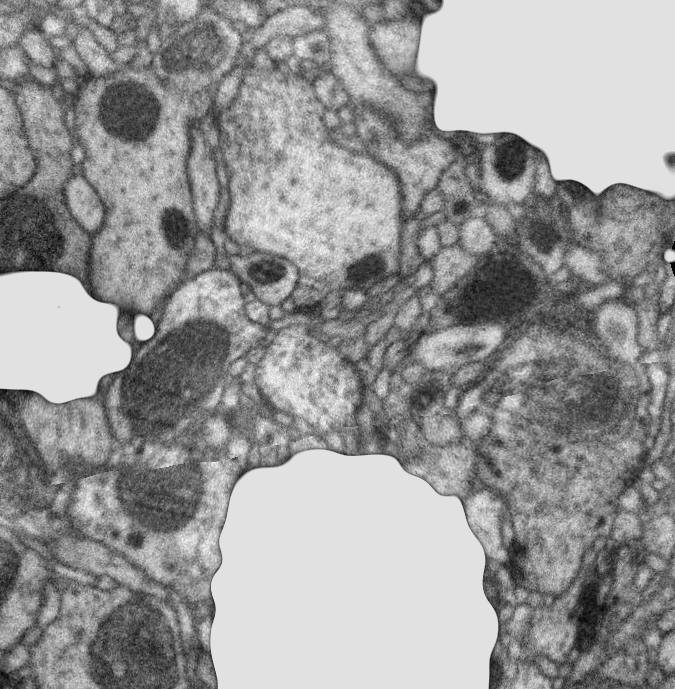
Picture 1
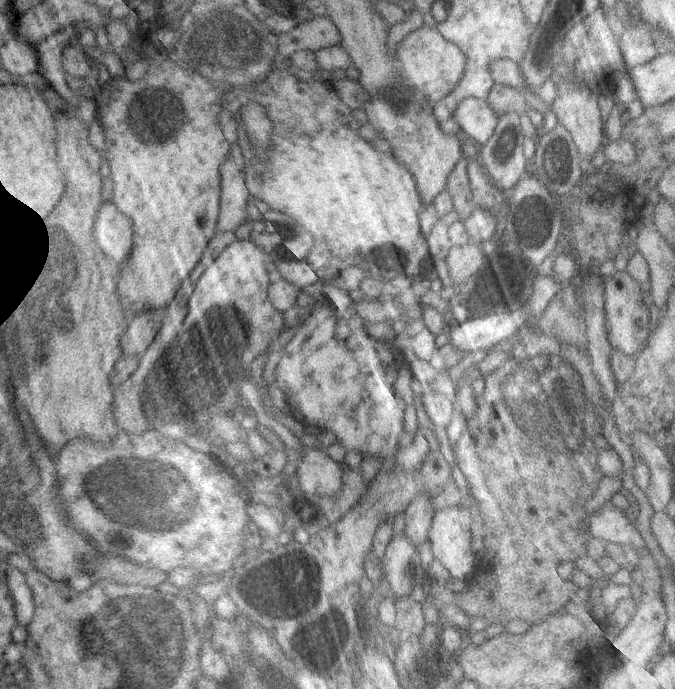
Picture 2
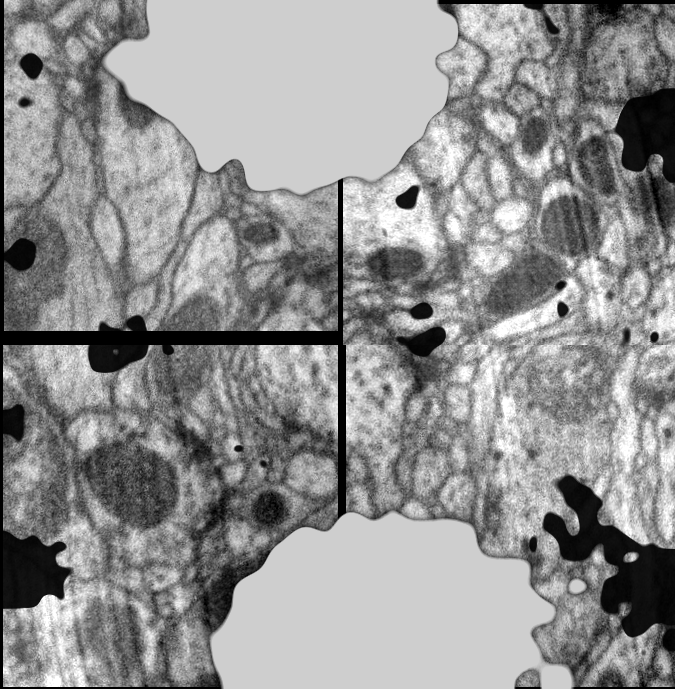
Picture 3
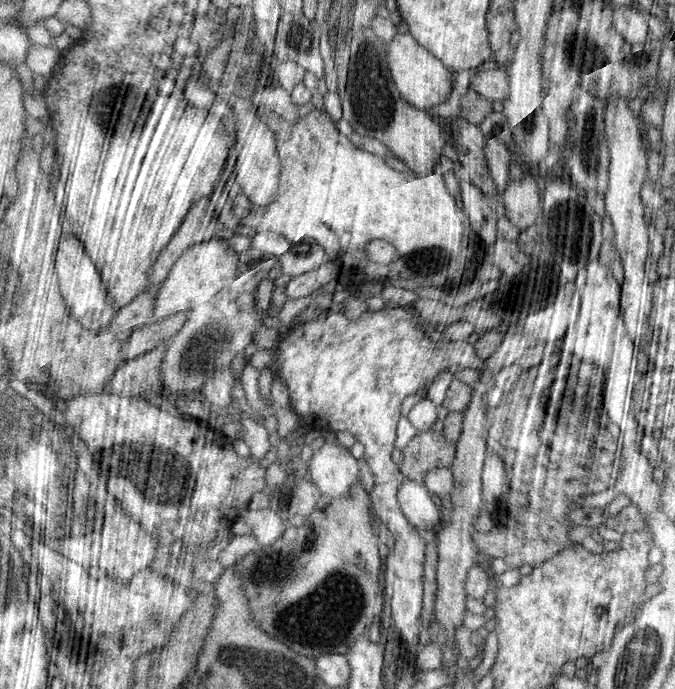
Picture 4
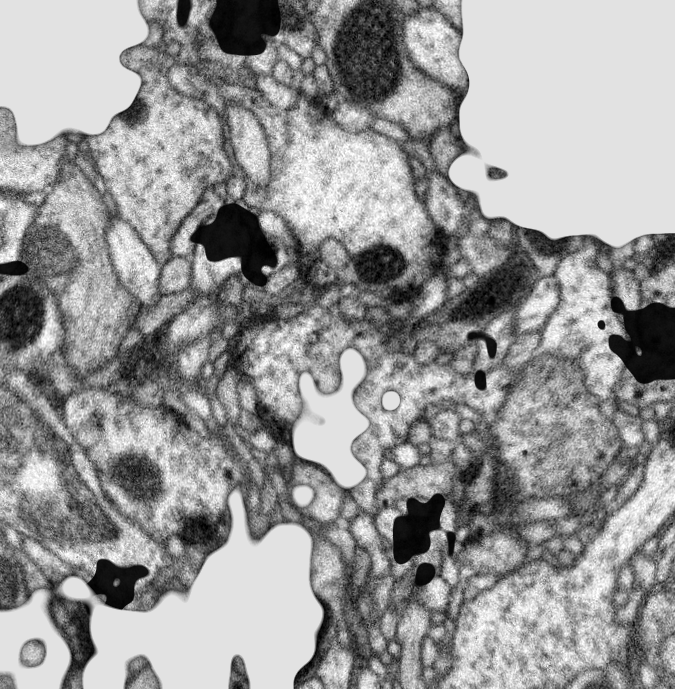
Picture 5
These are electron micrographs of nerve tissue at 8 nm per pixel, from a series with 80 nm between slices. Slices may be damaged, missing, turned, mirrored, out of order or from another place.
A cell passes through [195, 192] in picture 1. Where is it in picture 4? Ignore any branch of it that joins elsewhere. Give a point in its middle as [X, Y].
[199, 227]

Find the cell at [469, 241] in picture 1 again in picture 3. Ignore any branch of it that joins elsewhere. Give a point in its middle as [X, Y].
[513, 214]

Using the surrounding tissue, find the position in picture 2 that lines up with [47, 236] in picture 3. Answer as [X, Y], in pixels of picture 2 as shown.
[57, 251]

